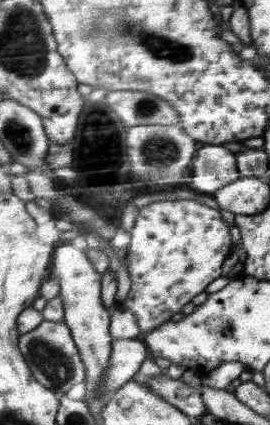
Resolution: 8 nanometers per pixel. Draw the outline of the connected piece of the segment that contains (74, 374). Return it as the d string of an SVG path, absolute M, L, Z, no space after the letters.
M43 320L35 329L19 336L18 345L23 345L23 357L31 361L31 369L35 369L35 377L47 385L47 389L55 389L61 399L65 393L85 377L85 366L81 361L77 346L73 341L69 327L61 321Z

